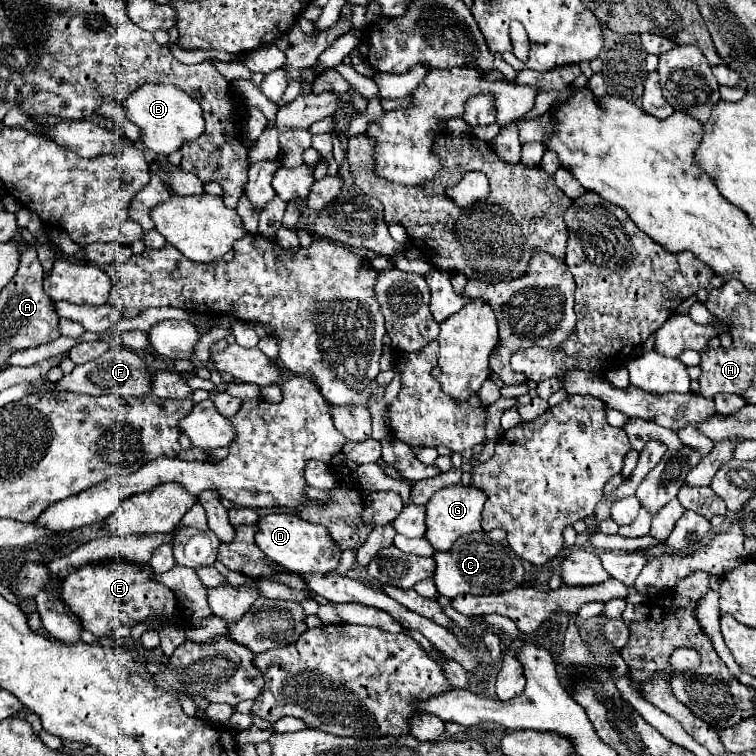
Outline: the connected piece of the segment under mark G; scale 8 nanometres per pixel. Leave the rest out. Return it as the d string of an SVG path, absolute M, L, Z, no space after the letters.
M453 485L453 487L443 487L439 489L427 503L427 533L425 539L433 545L435 551L445 551L453 545L453 541L465 533L481 531L479 519L481 511L485 505L487 497L481 489L471 487L471 485Z

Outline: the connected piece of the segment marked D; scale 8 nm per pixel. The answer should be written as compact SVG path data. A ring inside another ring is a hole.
M269 513L257 521L255 545L275 563L295 573L329 573L335 571L341 559L341 551L329 537L327 529L303 521L295 513Z

